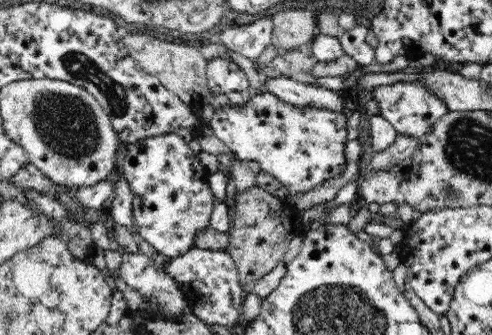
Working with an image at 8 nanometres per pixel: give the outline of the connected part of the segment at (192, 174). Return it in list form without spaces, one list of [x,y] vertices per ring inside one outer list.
[[[175,133],[147,137],[126,144],[119,162],[123,167],[122,181],[127,182],[132,191],[137,233],[139,232],[143,239],[151,243],[158,253],[171,258],[185,254],[194,247],[199,234],[211,228],[211,216],[218,200],[209,187],[210,173],[201,164],[199,155],[195,154],[187,144],[185,139]]]

